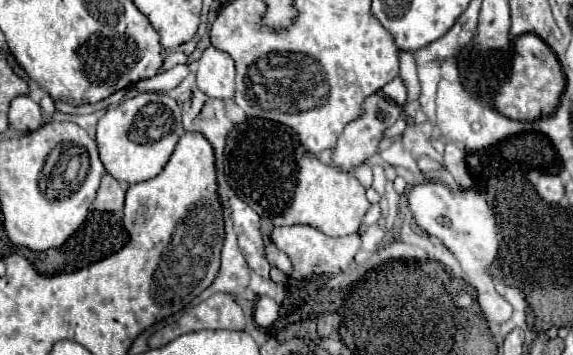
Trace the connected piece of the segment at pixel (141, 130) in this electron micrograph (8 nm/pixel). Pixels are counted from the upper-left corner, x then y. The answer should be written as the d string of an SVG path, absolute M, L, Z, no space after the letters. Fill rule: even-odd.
M143 92L135 98L125 100L117 108L107 110L107 114L97 124L97 148L105 172L119 182L143 182L155 178L167 164L177 140L183 136L181 110L167 94Z

